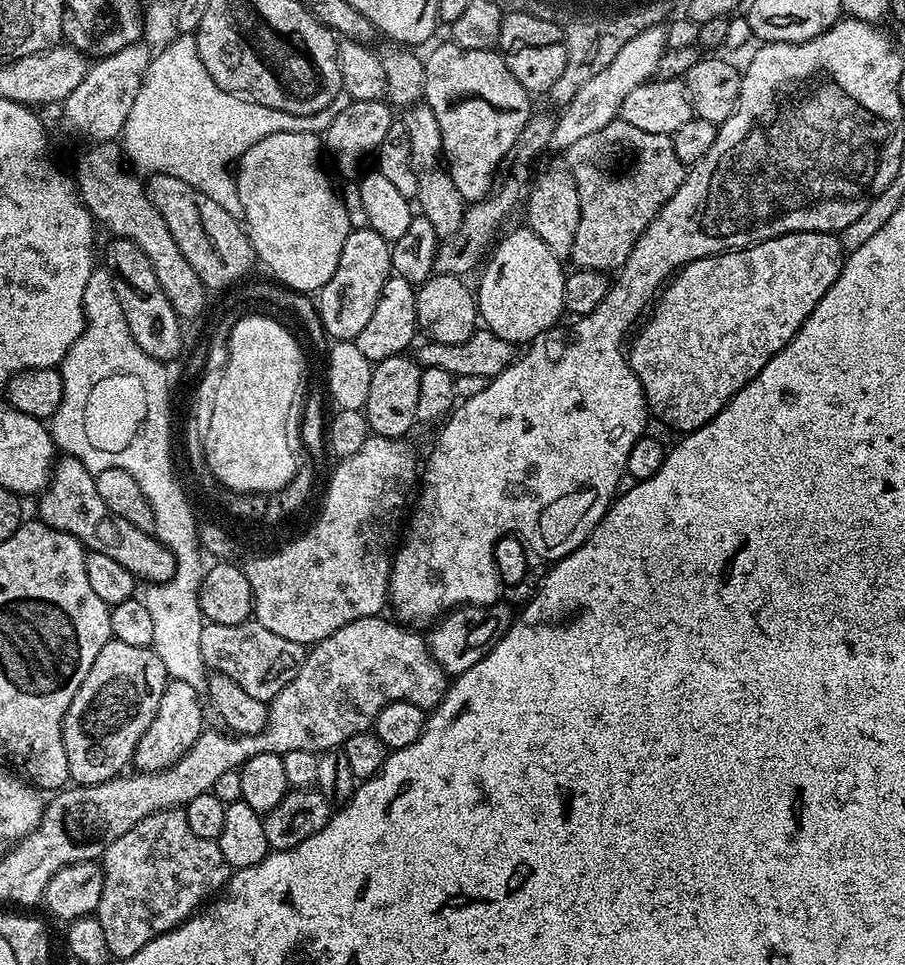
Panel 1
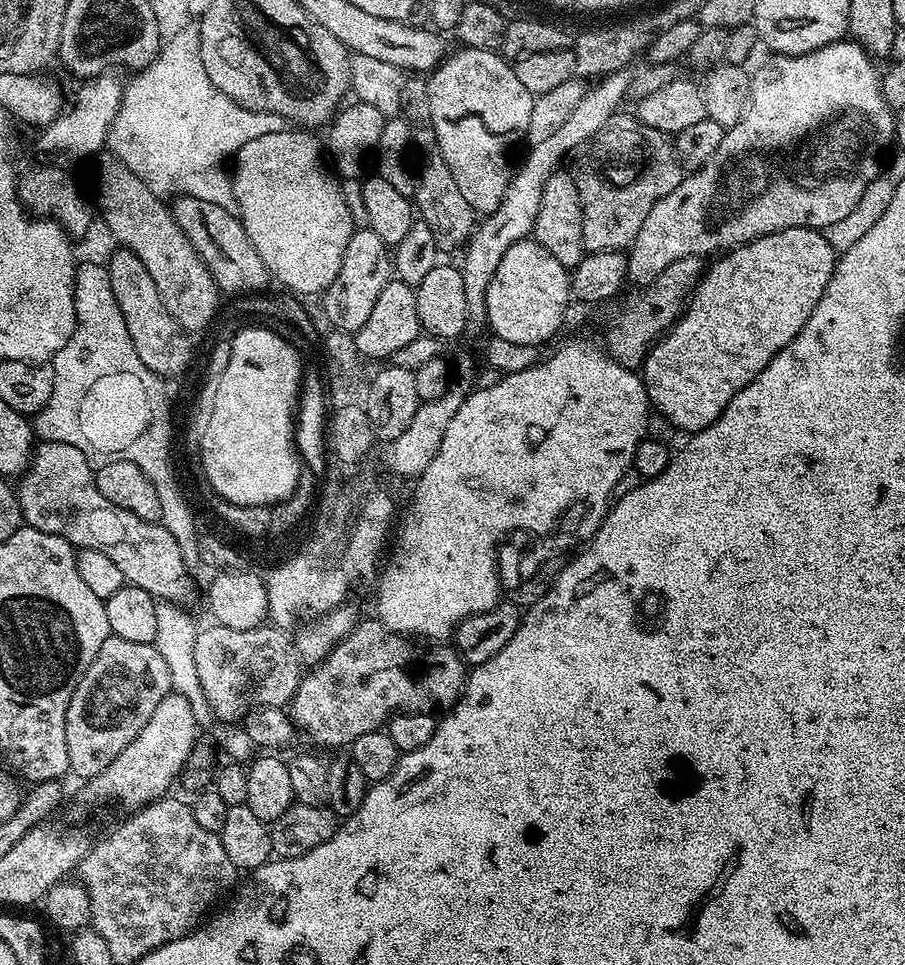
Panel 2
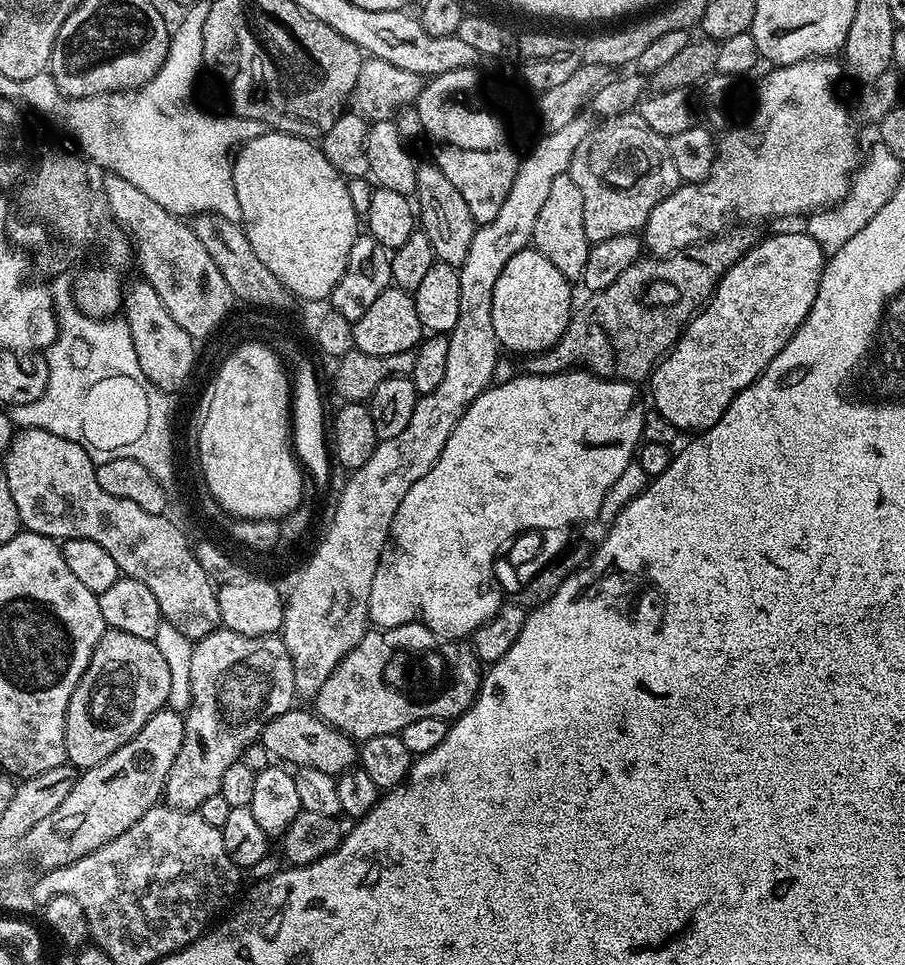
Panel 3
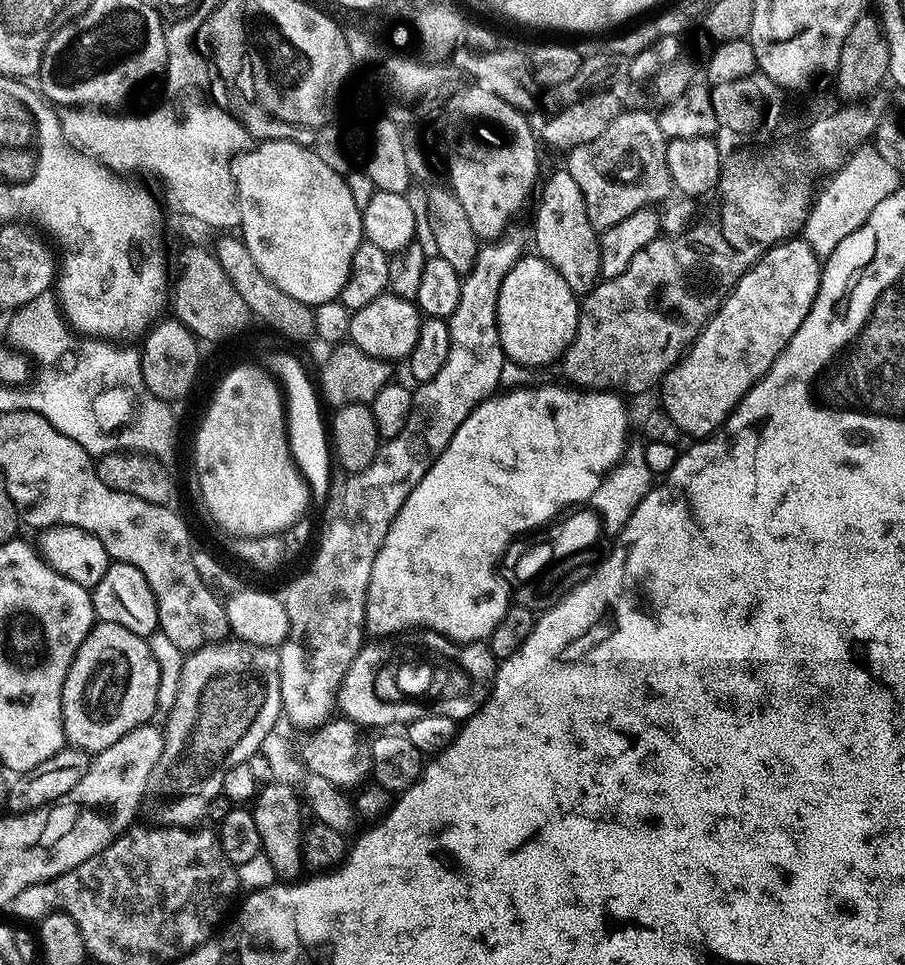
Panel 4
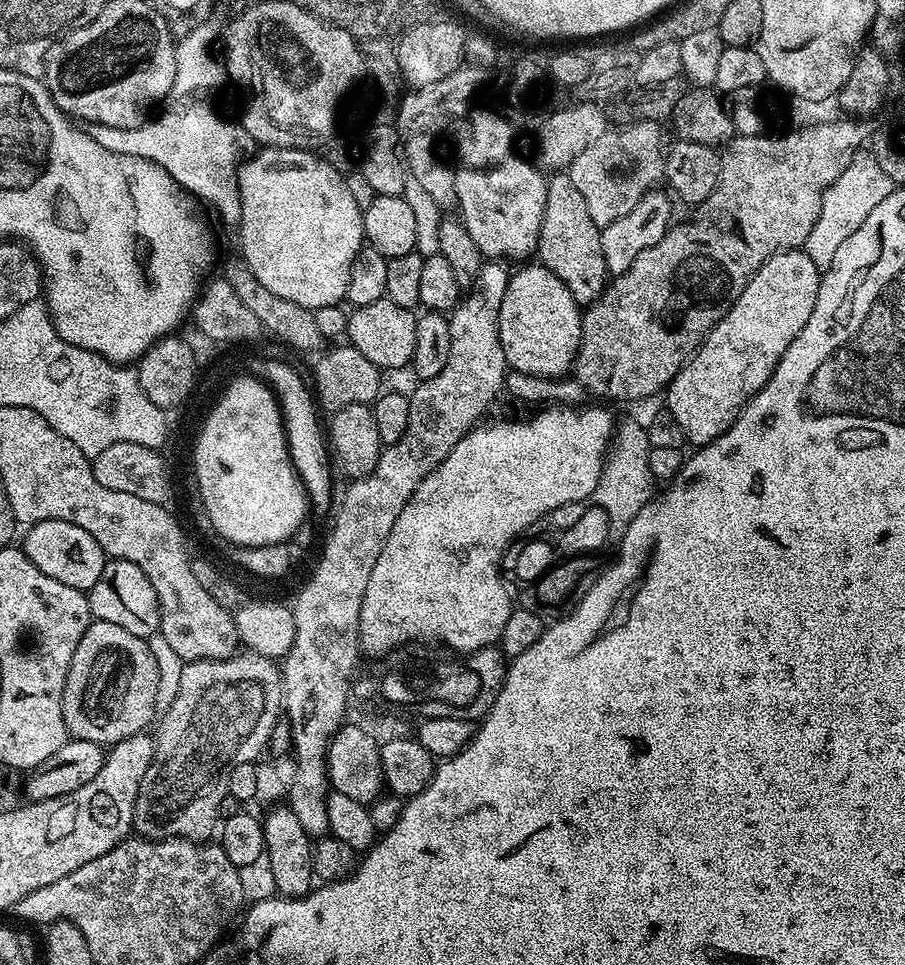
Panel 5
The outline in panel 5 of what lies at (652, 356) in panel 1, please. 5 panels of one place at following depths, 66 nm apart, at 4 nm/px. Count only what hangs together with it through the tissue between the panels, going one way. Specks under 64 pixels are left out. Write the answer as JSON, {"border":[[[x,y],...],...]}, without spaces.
{"border":[[[798,248],[774,254],[753,274],[728,313],[712,327],[692,359],[667,386],[666,411],[674,418],[674,422],[678,422],[678,426],[682,426],[682,434],[689,445],[703,446],[715,442],[758,394],[758,390],[766,386],[782,354],[786,354],[790,342],[802,334],[802,326],[806,326],[806,322],[810,322],[810,314],[814,314],[821,275],[821,268],[814,266],[807,254]]]}

